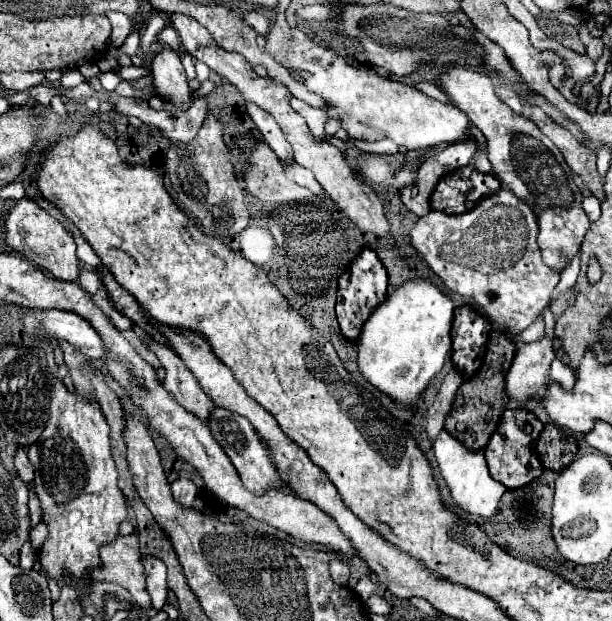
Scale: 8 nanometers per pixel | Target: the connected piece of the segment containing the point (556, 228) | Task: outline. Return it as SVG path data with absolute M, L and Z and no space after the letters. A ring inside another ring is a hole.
M449 65L441 69L439 73L439 89L449 97L449 101L453 105L457 105L461 111L465 111L471 119L471 123L475 127L481 129L481 133L485 135L487 139L487 145L489 145L489 161L493 165L493 171L495 175L515 193L515 195L521 195L521 199L525 199L527 203L531 203L531 207L535 209L535 215L539 217L539 235L537 235L537 243L541 247L541 255L543 255L543 261L549 265L549 267L555 267L557 271L561 271L577 253L585 233L589 231L589 219L587 215L583 213L581 209L581 193L579 193L579 187L571 175L571 169L567 167L567 163L563 161L559 149L551 143L551 139L547 135L543 135L539 131L539 127L531 121L531 119L525 119L517 113L513 113L495 93L495 87L493 87L493 81L487 73L483 71L477 71L477 69L467 69L467 67L461 67L461 65Z

